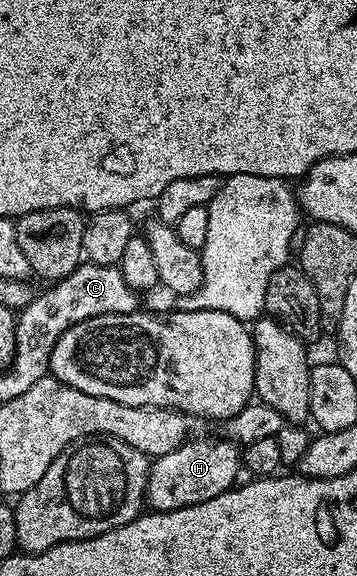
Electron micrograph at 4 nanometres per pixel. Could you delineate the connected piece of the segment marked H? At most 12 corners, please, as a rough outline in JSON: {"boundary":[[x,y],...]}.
{"boundary":[[190,439],[156,457],[145,491],[155,512],[234,487],[232,440]]}

